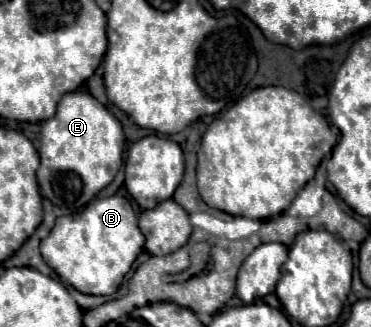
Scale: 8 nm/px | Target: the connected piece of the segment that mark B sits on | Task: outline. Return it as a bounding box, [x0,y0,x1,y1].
[41,196,145,296]

